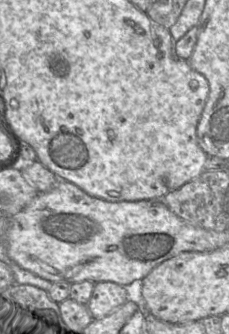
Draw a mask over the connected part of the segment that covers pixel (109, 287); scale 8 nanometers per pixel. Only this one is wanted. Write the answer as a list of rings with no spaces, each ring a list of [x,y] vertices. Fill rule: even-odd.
[[[102,281],[95,283],[87,307],[94,318],[102,318],[127,300],[128,293],[124,286],[115,282]]]

